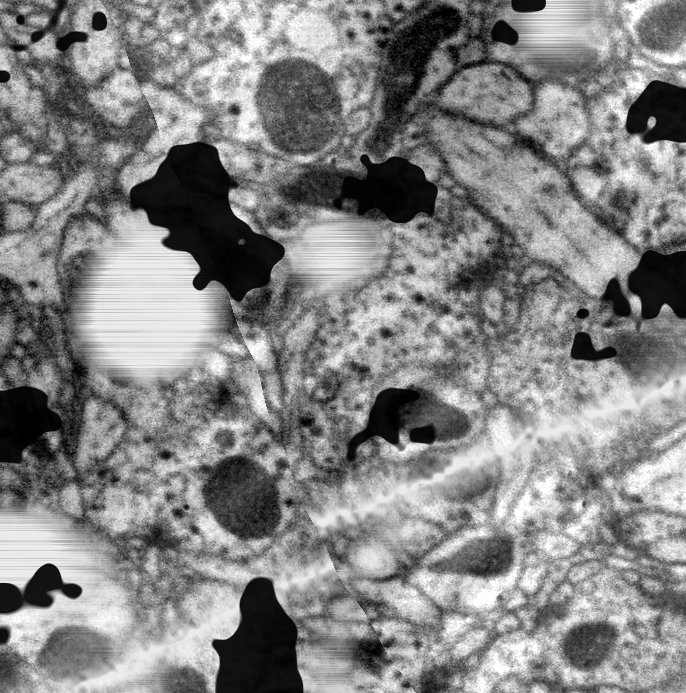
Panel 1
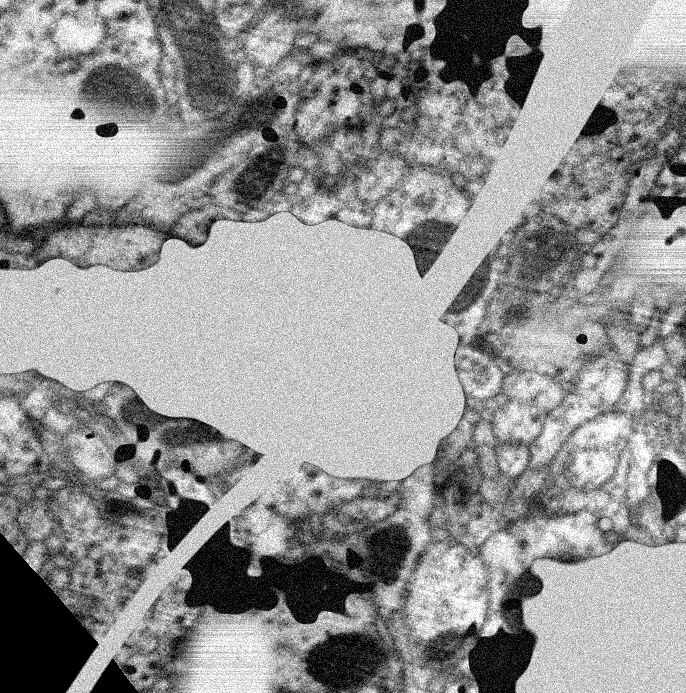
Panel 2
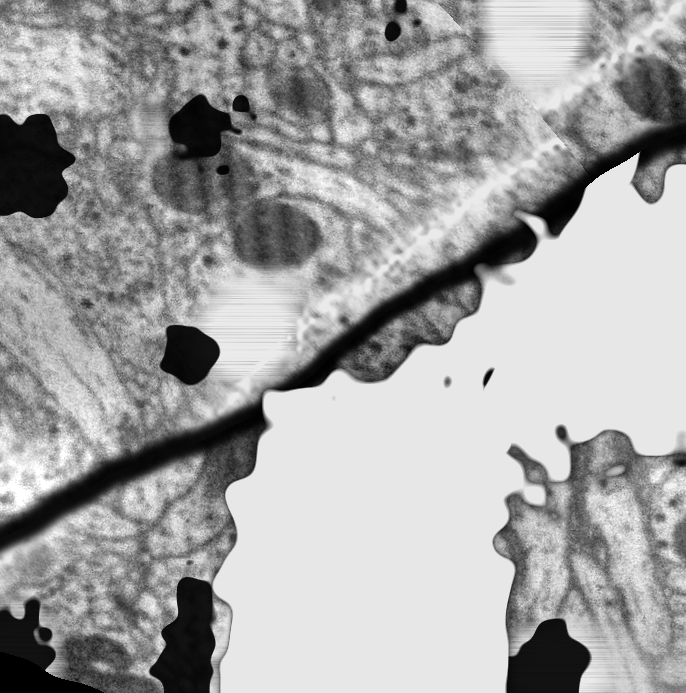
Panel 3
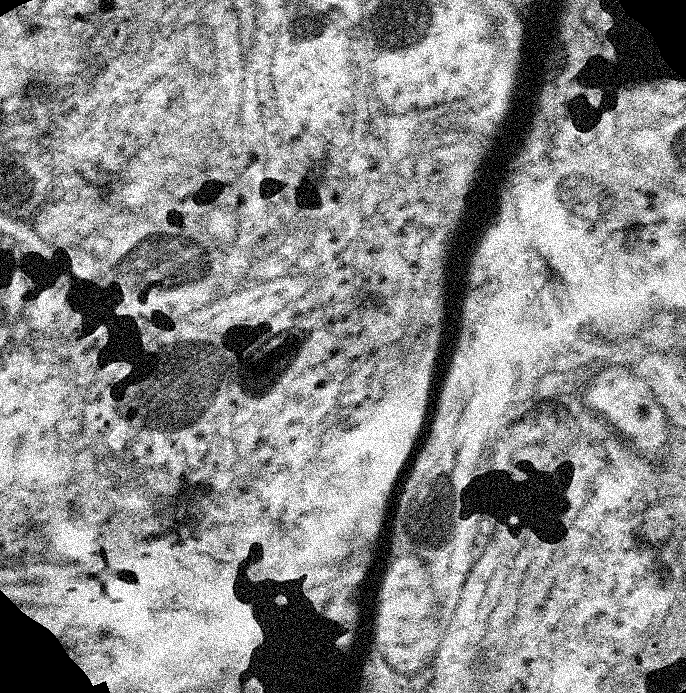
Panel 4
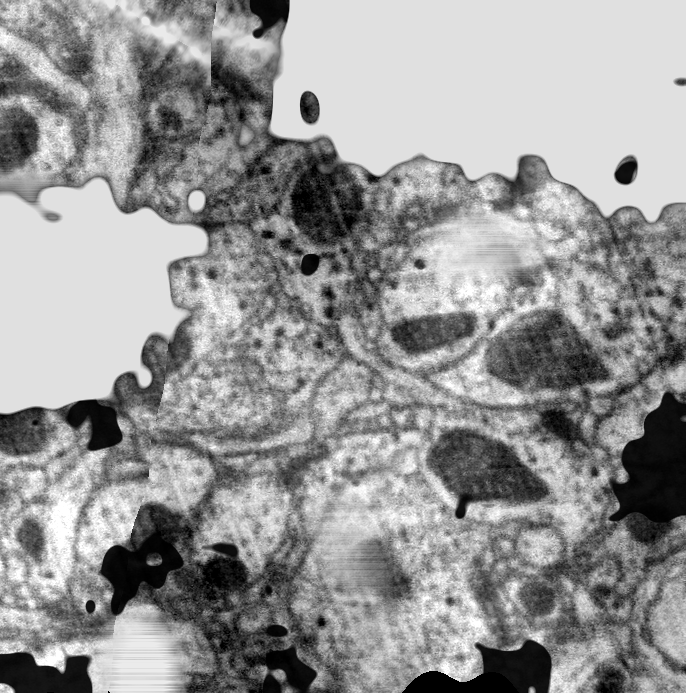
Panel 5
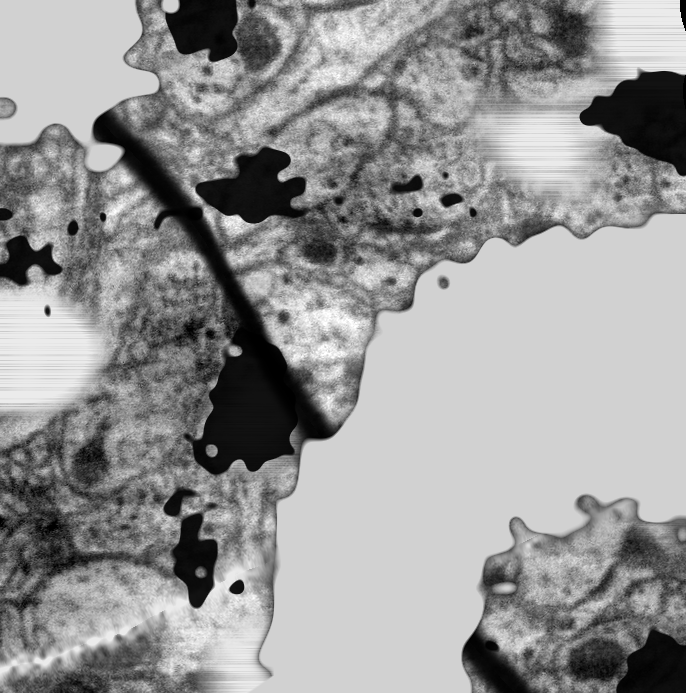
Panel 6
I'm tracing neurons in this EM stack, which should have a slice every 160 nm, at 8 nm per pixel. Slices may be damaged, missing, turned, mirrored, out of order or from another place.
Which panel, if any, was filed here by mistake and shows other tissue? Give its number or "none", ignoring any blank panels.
none

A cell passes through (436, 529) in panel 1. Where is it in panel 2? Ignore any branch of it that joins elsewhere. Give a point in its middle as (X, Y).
(532, 387)

